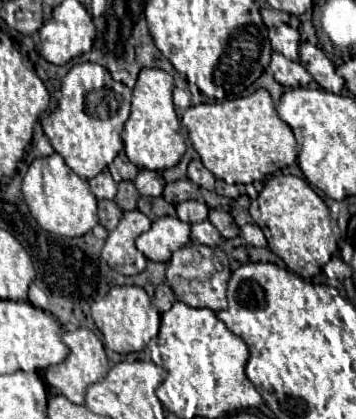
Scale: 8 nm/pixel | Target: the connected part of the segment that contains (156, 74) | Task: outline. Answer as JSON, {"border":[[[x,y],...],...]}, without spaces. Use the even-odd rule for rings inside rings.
{"border":[[[157,67],[141,69],[137,77],[137,83],[133,87],[131,115],[123,129],[123,145],[129,161],[139,169],[149,169],[149,171],[169,169],[177,165],[185,153],[185,137],[181,133],[181,125],[171,99],[173,87],[175,87],[173,77]]]}

